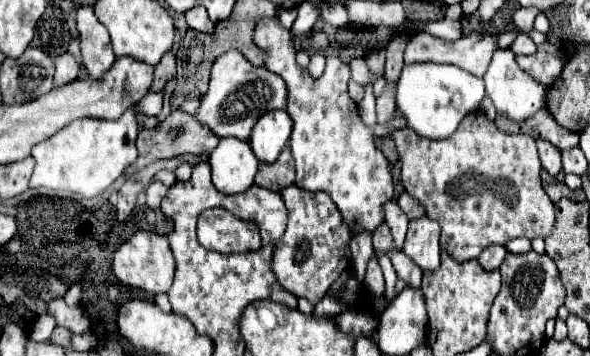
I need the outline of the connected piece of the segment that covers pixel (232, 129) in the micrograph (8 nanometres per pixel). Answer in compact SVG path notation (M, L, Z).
M236 49L220 55L212 65L212 77L208 93L202 97L202 105L196 117L208 125L218 137L238 137L242 141L250 139L250 131L256 121L270 109L288 107L288 89L280 75L272 75L266 67L254 67Z

